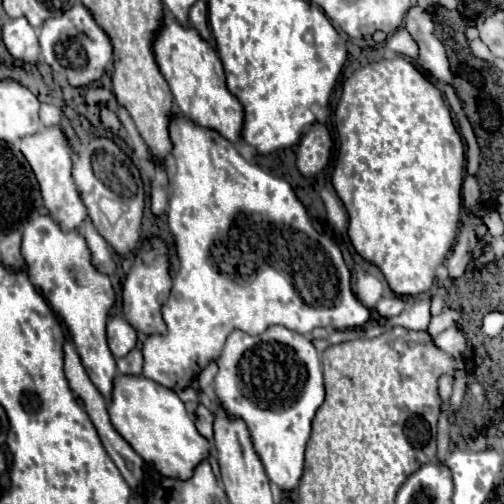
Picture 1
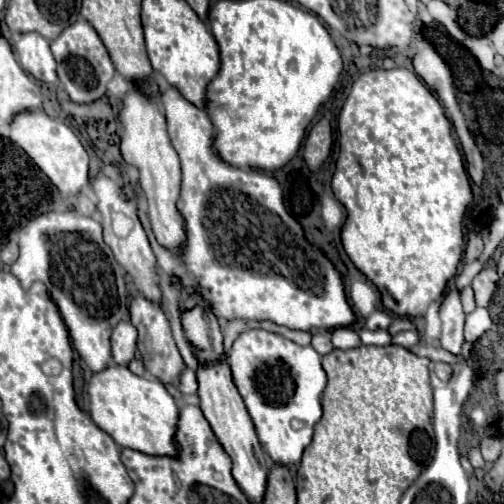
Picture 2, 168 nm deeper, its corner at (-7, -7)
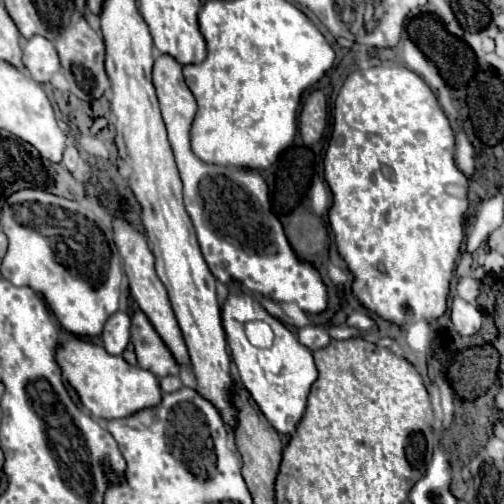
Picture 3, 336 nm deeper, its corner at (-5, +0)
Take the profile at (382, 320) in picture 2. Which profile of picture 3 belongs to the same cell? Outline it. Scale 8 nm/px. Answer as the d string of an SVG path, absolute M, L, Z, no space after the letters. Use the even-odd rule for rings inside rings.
M354 312L352 316L348 316L346 324L354 326L354 328L360 328L360 330L370 330L374 326L374 320L366 312Z

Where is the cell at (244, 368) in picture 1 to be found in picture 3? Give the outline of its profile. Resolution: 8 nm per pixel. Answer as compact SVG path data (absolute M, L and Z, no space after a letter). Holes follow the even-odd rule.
M234 292L228 294L228 298L224 300L224 308L222 308L222 324L226 330L232 360L244 382L244 388L250 392L250 396L254 398L254 402L258 404L260 412L266 416L266 420L280 434L294 434L298 422L304 416L310 388L312 388L314 380L318 378L312 350L308 350L304 344L300 344L298 338L280 320L270 316L258 304L258 300L248 294L234 294ZM250 320L264 320L272 326L272 330L274 330L272 348L262 350L248 342L248 338L244 334L244 324Z

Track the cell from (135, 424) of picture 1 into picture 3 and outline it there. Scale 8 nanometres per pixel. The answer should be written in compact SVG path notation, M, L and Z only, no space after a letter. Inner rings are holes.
M70 336L68 342L60 346L56 358L62 368L64 378L78 392L84 408L90 410L90 414L98 420L108 422L108 420L116 420L122 416L132 416L140 410L156 408L162 400L160 382L152 372L140 366L128 364L122 356L108 354L102 346Z

